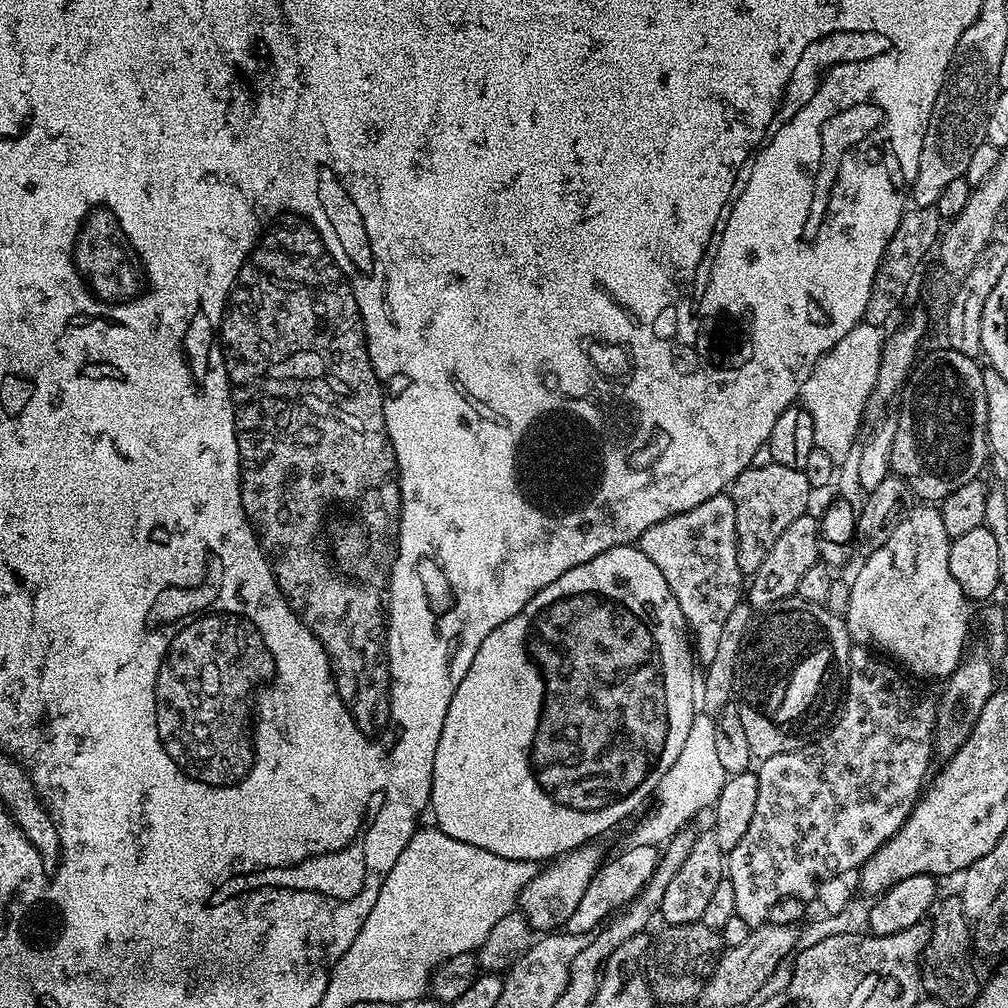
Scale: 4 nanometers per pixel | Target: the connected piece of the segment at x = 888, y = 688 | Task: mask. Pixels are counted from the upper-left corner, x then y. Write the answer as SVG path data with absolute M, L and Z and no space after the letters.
M856 646L849 651L846 665L846 695L843 697L842 707L839 709L834 723L823 735L813 740L812 743L807 744L804 748L799 748L786 754L774 754L774 758L761 760L755 769L756 777L758 778L758 803L754 805L754 819L750 821L750 827L746 830L746 835L743 836L742 842L738 842L738 846L734 846L734 850L727 853L726 856L726 878L730 882L734 882L736 916L742 918L742 922L746 922L749 929L759 928L761 924L767 921L768 911L770 906L774 906L774 902L791 896L805 902L811 902L815 898L820 884L834 879L835 876L846 875L851 868L852 871L859 869L860 865L868 861L908 821L908 816L912 813L913 806L922 795L926 777L929 775L928 767L931 766L932 760L934 761L932 735L936 729L938 704L933 697L931 700L926 693L919 692L911 684L913 681L899 667L896 667L897 669L891 668L887 664L887 662L889 663L887 659L884 659L885 661L879 660L875 654L877 655L875 651L869 650L864 646Z

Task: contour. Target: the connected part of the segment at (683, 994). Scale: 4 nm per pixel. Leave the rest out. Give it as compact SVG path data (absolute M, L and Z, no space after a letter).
M673 924L663 929L657 940L651 941L646 957L648 984L652 995L664 1004L688 1004L699 1001L704 987L712 977L712 971L722 955L719 932L705 924Z

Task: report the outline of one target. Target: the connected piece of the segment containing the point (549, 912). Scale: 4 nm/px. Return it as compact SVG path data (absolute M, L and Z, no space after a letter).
M585 846L556 857L555 860L545 863L535 878L526 882L526 886L520 891L518 908L533 929L559 929L570 918L570 914L574 914L582 893L586 891L586 886L590 886L590 878L594 878L602 863L599 850L592 847L596 846Z

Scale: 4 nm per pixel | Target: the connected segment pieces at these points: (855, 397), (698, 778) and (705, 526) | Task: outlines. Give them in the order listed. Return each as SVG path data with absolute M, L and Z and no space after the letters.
M863 322L856 324L854 330L850 330L850 334L846 334L846 338L842 338L842 342L835 344L818 361L814 370L810 370L810 378L806 378L806 382L800 391L799 399L802 401L802 407L806 409L811 420L814 421L816 447L822 449L837 466L844 463L846 454L850 454L850 450L857 447L858 441L861 439L860 423L865 423L864 407L874 390L874 382L878 382L878 366L882 358L885 339L884 328L870 326Z
M700 710L692 717L690 734L686 734L686 746L682 746L682 754L678 754L674 766L666 770L662 782L656 787L654 801L656 809L649 816L639 817L640 825L632 832L632 844L638 846L663 846L667 844L675 832L685 829L687 824L699 812L707 813L716 803L718 794L722 794L722 786L726 774L718 759L714 743L716 721L709 713Z
M721 494L706 498L702 506L682 514L668 516L650 526L640 535L638 547L666 578L666 586L678 598L685 625L694 641L694 652L701 665L714 662L718 637L730 610L741 603L746 588L746 577L738 566L738 546L734 526L734 502L731 495Z

